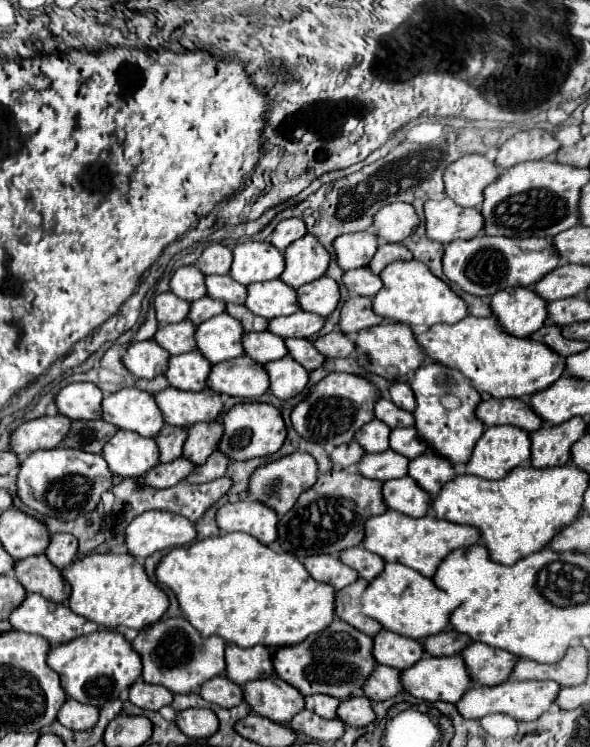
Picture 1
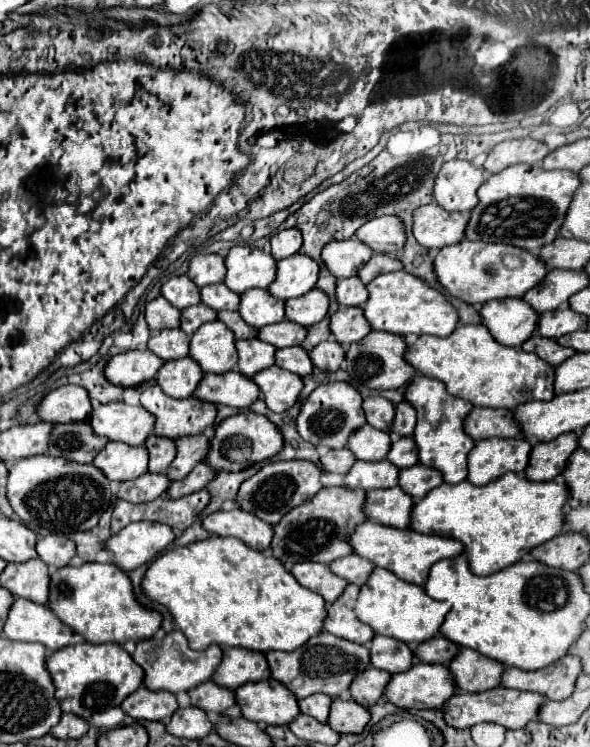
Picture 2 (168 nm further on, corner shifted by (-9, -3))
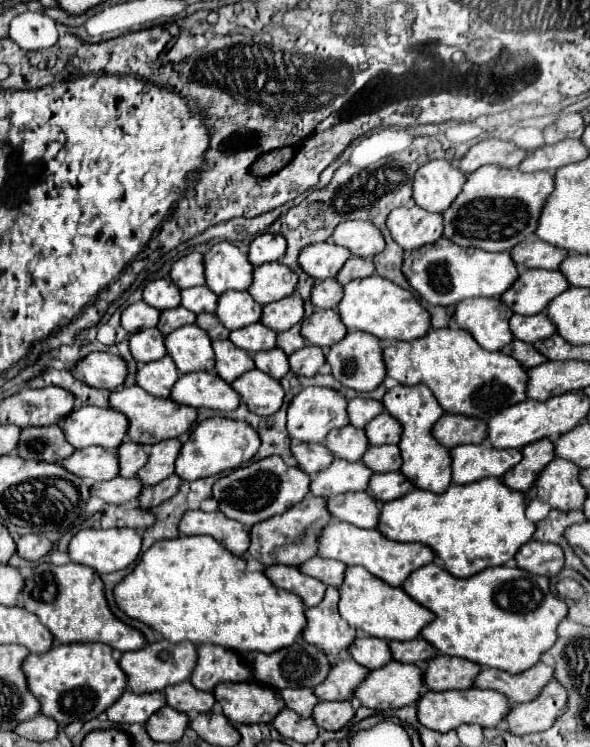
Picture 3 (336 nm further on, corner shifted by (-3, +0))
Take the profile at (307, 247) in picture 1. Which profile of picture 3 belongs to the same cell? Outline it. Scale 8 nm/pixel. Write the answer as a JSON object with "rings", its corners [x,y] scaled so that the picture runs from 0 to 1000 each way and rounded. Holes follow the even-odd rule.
{"rings":[[[463,349],[432,357],[429,382],[419,390],[432,398],[432,403],[453,408],[493,395],[503,376],[507,371],[493,360],[486,360],[486,355],[476,355],[476,349]]]}

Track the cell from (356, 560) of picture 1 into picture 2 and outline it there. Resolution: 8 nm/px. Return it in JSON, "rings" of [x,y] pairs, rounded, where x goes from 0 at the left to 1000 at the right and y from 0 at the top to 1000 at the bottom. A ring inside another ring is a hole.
{"rings":[[[592,742],[592,744],[578,747],[578,750],[564,750],[564,755],[558,755],[558,763],[568,771],[575,771],[575,774],[602,782],[602,784],[619,782],[619,776],[625,774],[625,766],[632,760],[636,760],[632,755],[625,755],[622,750],[612,750],[602,742]]]}

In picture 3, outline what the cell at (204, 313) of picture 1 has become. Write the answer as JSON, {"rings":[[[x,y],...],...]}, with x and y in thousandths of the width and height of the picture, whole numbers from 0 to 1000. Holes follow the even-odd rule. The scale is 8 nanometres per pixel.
{"rings":[[[310,411],[283,414],[283,416],[276,416],[266,440],[269,440],[276,448],[286,448],[290,443],[297,443],[297,440],[303,440],[303,438],[310,438],[310,435],[331,432],[331,427],[334,427],[334,422],[324,419],[320,414],[310,414]]]}

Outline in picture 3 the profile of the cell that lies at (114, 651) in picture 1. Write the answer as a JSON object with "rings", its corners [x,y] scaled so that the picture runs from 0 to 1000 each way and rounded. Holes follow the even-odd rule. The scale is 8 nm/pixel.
{"rings":[[[175,861],[102,862],[69,877],[53,874],[39,898],[49,922],[69,938],[69,954],[110,973],[124,965],[151,965],[185,949],[215,922],[215,906],[188,874],[192,869]]]}

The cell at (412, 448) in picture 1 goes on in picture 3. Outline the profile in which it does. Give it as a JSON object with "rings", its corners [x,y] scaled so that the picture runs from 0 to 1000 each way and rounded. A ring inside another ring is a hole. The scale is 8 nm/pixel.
{"rings":[[[639,596],[625,598],[615,609],[615,620],[636,633],[656,633],[680,628],[680,606],[676,596]]]}

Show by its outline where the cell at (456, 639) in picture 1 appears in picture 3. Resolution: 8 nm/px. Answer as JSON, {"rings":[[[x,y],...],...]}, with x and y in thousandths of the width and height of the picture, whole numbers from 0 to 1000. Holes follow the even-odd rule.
{"rings":[[[703,853],[697,858],[663,858],[659,861],[666,882],[680,888],[703,888],[703,890],[720,890],[731,880],[737,880],[744,871],[724,863],[714,853]]]}

